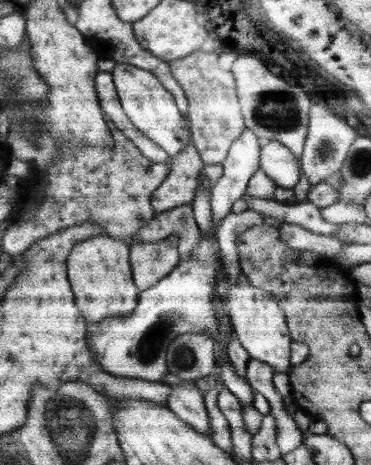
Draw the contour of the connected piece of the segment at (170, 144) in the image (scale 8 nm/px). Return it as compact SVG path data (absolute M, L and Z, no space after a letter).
M129 63L116 64L111 73L120 105L128 119L164 149L171 159L186 150L191 143L189 121L176 105L172 93L166 90L150 71Z

